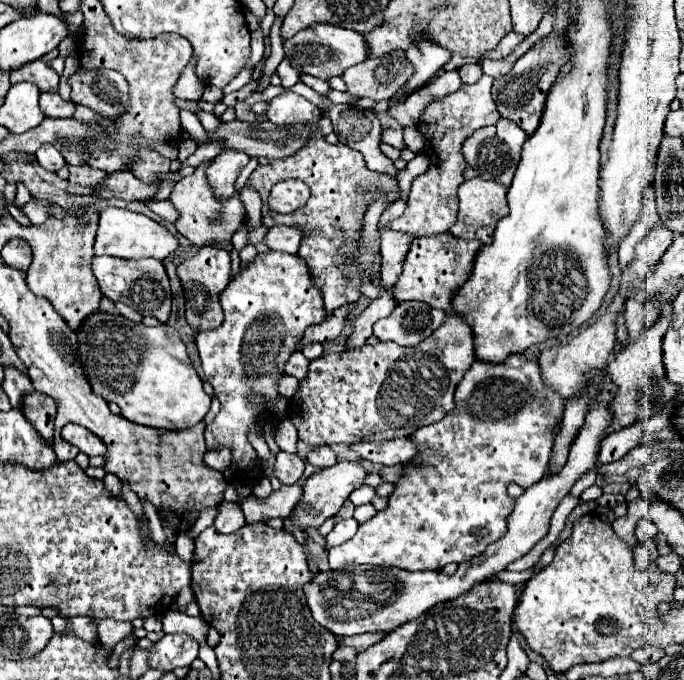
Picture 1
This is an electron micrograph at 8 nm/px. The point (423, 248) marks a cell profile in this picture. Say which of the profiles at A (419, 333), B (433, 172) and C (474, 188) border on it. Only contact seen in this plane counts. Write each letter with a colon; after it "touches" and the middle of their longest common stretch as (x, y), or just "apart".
A: touches (424, 302)
B: touches (431, 235)
C: touches (464, 238)

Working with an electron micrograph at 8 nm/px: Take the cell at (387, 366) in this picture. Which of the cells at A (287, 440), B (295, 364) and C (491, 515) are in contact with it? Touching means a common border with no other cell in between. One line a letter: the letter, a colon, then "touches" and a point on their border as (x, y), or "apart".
A: touches (294, 425)
B: touches (307, 372)
C: touches (453, 401)

